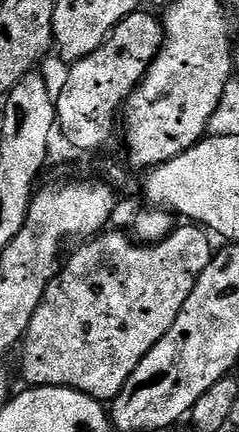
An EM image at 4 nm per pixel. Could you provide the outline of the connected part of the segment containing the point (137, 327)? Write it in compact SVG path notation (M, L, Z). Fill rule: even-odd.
M185 223L182 226L182 229L181 226L174 228L173 234L167 239L152 243L138 243L132 236L124 237L121 233L105 231L78 244L81 246L70 257L64 258L61 268L53 276L53 282L45 288L43 299L31 319L29 330L25 332L24 342L19 349L21 377L25 380L26 386L50 385L51 387L74 389L80 393L86 393L89 397L94 397L96 401L102 403L112 402L113 398L119 395L119 391L123 391L123 387L127 383L127 379L131 379L135 367L139 367L139 363L143 363L143 359L151 351L151 347L155 347L155 343L159 343L159 339L163 339L163 335L167 335L167 331L171 331L171 323L175 323L175 319L179 319L179 311L183 311L183 303L187 303L187 295L191 295L191 291L195 291L195 283L199 283L199 275L213 258L215 249L214 246L209 246L210 234L192 223Z

